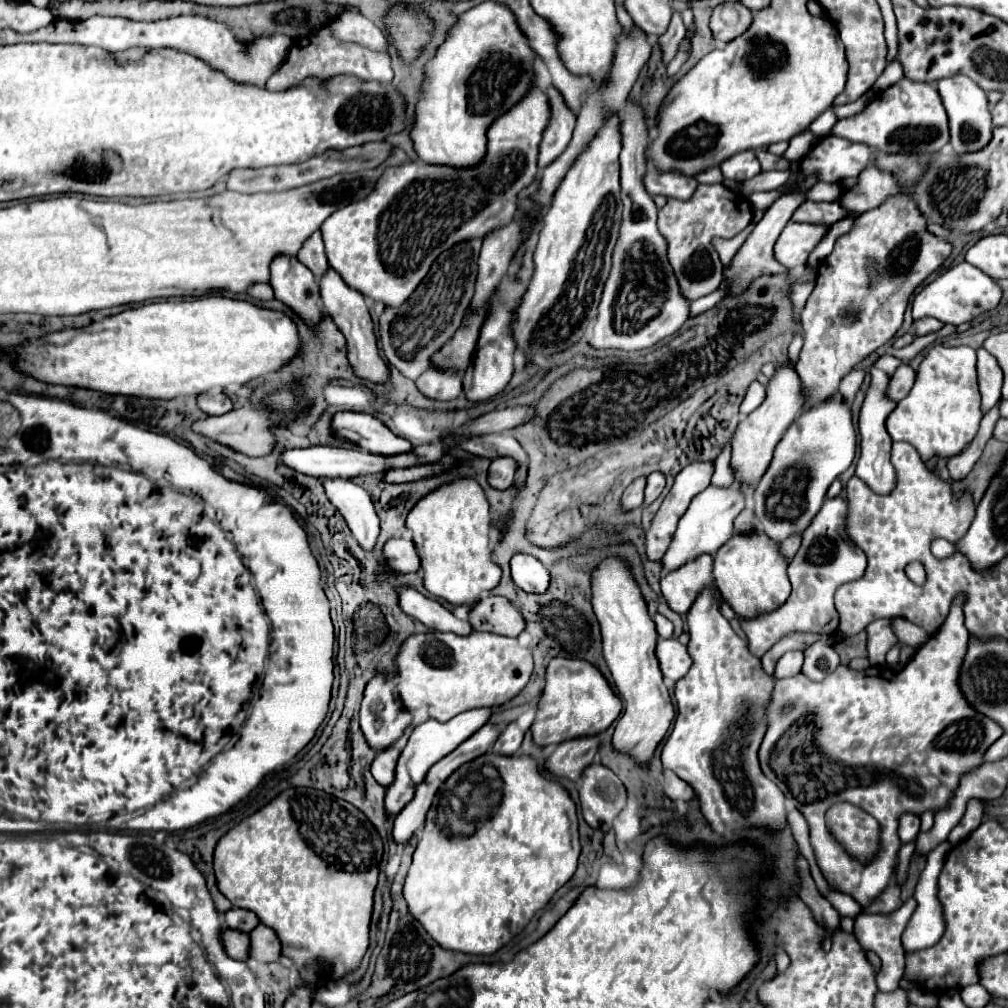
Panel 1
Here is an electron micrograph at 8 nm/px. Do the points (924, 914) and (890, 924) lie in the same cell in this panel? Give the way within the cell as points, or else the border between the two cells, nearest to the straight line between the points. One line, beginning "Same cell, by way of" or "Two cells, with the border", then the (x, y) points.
Two cells, with the border (906, 952), (902, 944), (902, 934), (916, 909), (916, 901), (913, 897)

